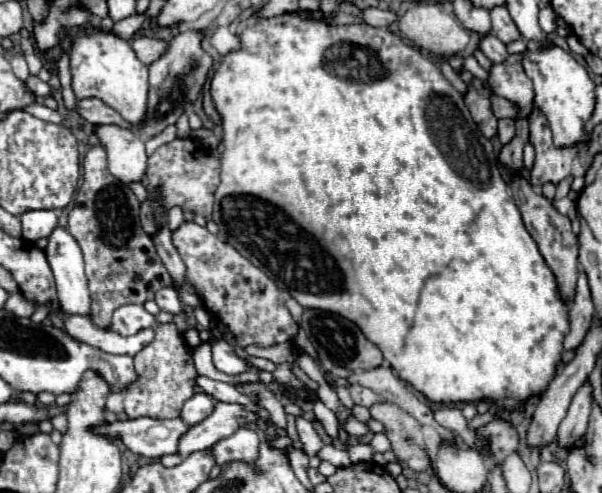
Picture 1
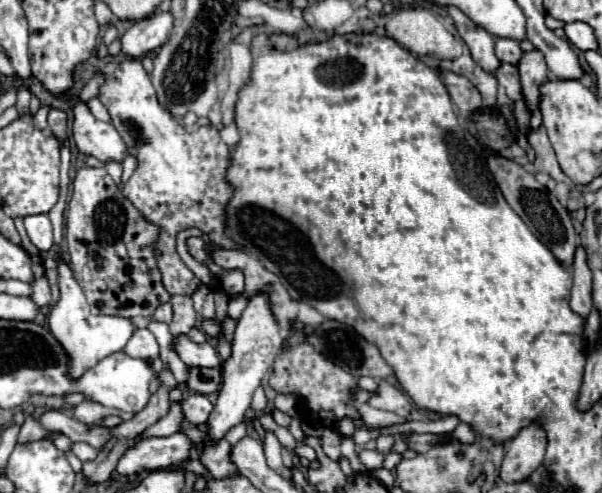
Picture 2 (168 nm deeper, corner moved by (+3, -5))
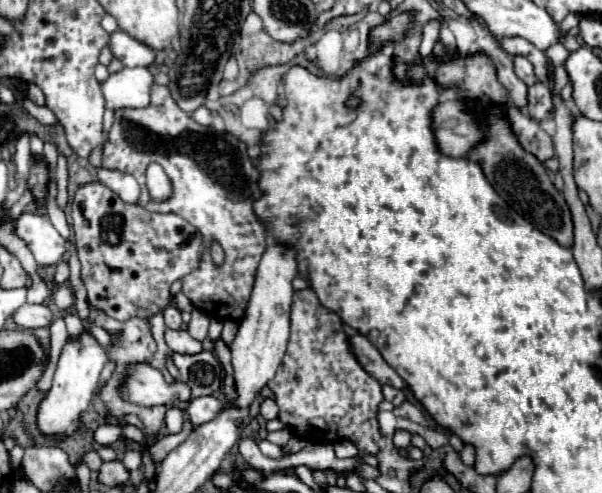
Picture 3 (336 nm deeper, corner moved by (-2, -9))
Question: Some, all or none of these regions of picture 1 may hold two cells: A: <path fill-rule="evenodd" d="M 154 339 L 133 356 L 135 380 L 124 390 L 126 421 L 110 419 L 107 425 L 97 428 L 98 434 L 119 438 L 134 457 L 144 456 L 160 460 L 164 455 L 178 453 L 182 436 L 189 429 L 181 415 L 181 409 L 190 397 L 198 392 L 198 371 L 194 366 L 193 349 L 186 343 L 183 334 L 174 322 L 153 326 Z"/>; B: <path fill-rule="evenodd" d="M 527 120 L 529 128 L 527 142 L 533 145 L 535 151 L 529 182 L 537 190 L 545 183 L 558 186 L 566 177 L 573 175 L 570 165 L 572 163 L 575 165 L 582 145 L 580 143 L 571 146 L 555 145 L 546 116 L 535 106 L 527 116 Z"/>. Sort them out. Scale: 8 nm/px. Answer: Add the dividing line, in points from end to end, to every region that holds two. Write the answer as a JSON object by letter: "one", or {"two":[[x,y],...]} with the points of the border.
{"A":{"two":[[179,418],[160,419],[139,416],[129,419]]},"B":"one"}

